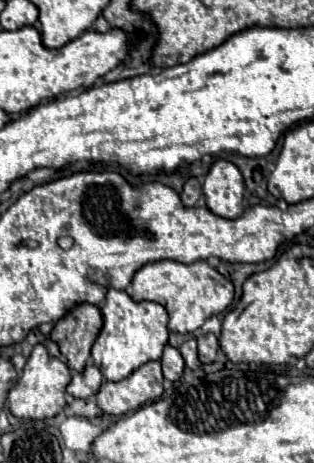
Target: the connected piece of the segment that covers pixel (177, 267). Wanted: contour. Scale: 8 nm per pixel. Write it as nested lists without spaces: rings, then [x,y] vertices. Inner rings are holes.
[[[156,261],[136,271],[130,295],[134,301],[154,301],[166,307],[170,315],[170,331],[194,333],[208,317],[220,315],[230,307],[234,299],[234,285],[206,261],[194,261],[188,265],[178,261]]]

